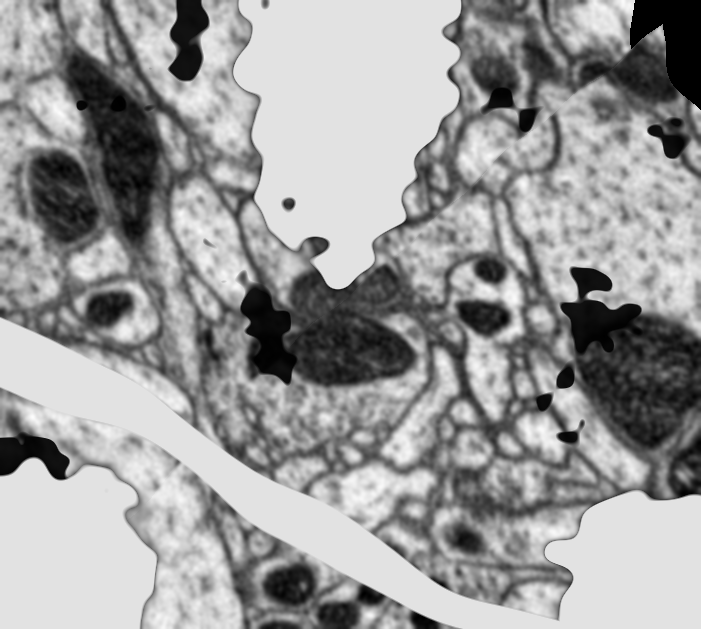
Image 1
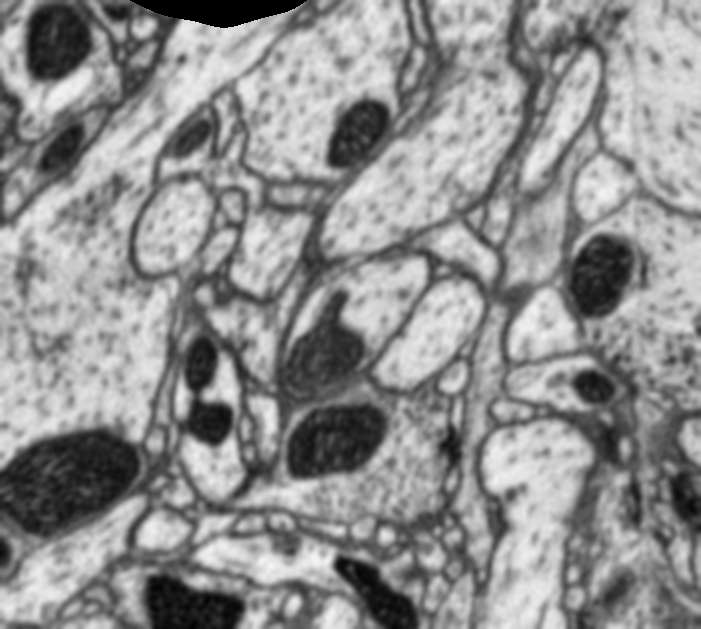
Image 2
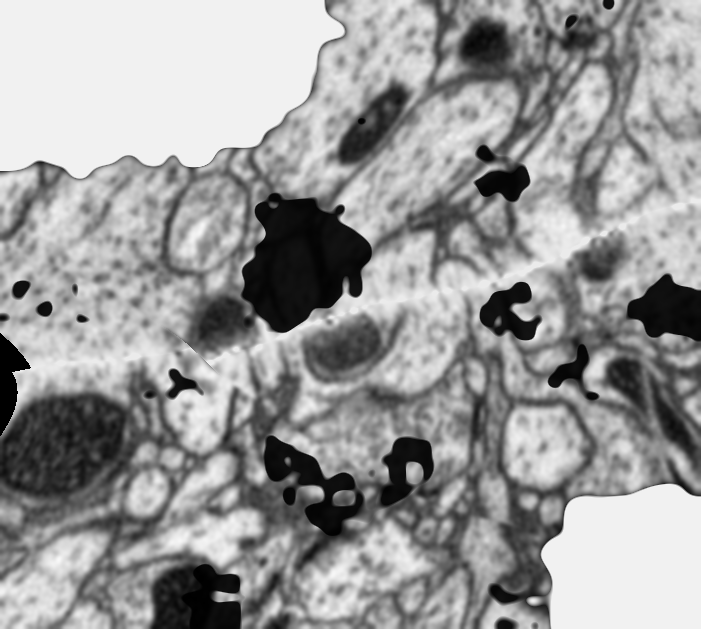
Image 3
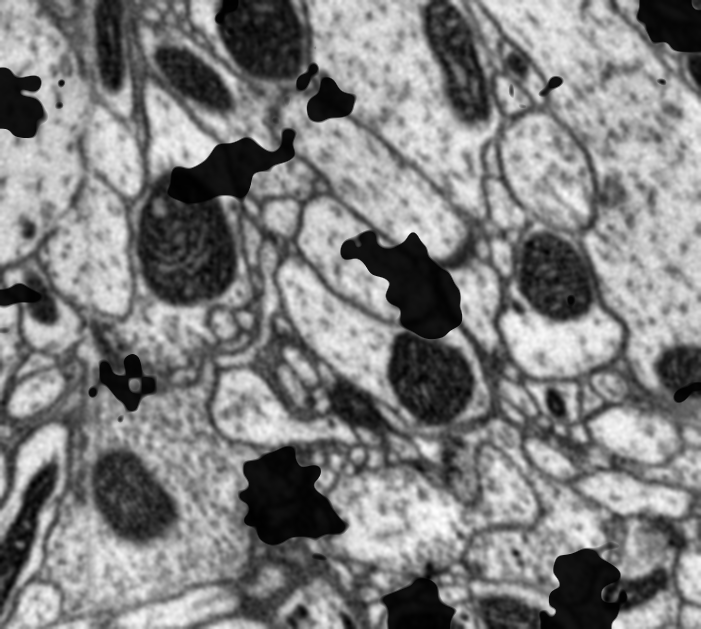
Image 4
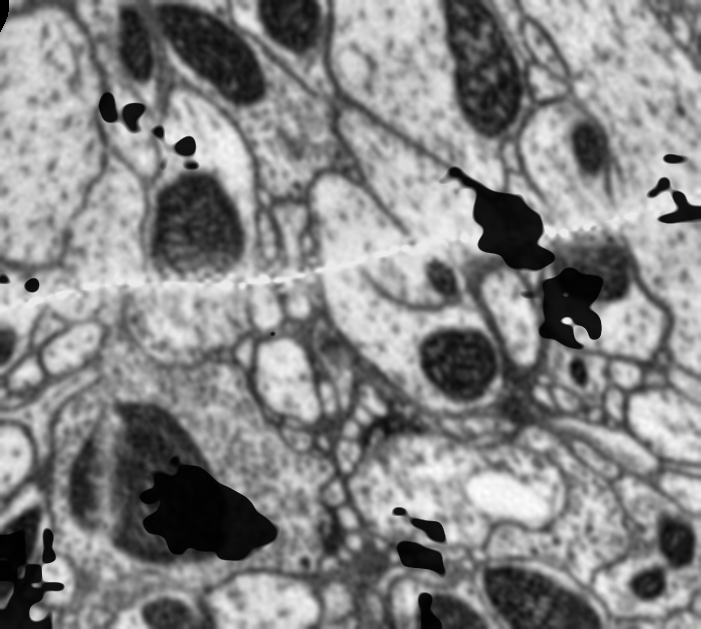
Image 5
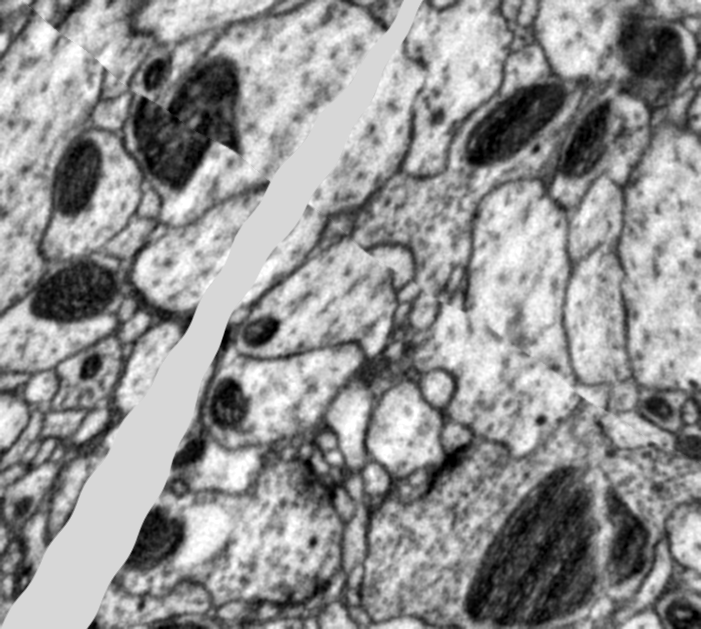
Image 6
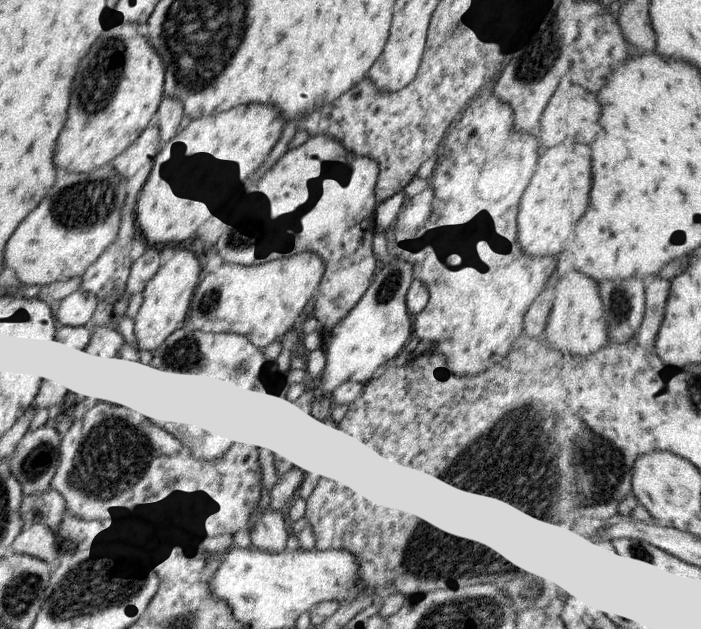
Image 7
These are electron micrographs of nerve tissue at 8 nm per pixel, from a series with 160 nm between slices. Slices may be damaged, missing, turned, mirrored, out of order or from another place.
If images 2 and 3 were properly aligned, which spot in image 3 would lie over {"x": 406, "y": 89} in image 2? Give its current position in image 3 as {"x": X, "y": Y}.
{"x": 428, "y": 54}

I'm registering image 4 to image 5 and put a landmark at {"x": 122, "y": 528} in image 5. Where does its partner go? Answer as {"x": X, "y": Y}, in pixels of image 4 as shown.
{"x": 108, "y": 563}

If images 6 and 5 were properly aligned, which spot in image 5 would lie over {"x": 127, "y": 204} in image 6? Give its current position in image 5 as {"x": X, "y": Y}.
{"x": 534, "y": 165}

